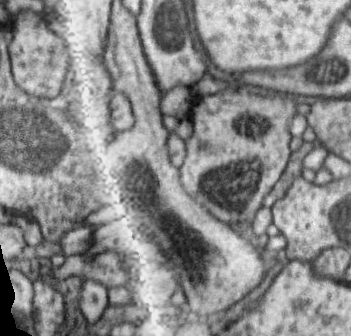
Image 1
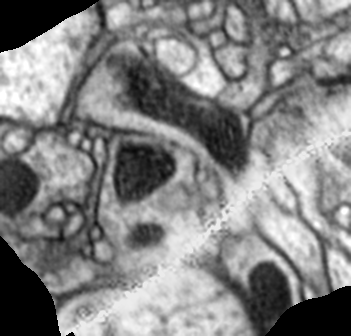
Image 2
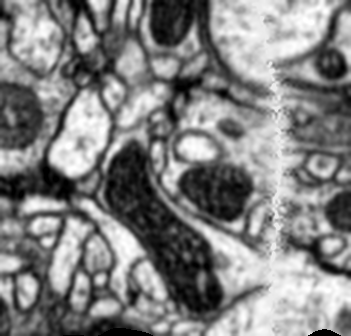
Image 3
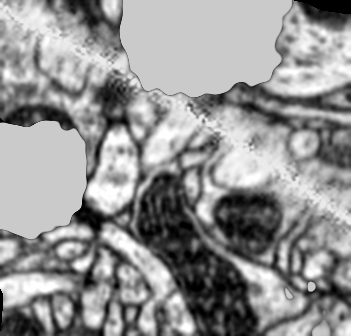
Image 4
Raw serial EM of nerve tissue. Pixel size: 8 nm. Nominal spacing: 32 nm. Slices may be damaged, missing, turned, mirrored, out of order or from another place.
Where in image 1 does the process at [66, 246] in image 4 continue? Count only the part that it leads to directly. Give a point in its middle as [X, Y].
[75, 242]

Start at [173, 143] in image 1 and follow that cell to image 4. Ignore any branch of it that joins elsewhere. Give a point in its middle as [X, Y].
[192, 175]

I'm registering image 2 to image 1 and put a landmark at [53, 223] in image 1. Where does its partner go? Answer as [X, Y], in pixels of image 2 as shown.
[302, 85]

